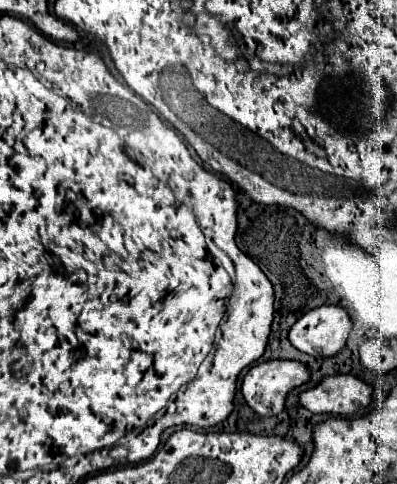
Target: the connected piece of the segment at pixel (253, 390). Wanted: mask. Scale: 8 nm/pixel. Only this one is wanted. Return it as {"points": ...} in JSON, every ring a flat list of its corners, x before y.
{"points":[[264,361,246,373,242,395,258,415,278,415,284,411,286,395,308,381,310,371,300,361]]}

